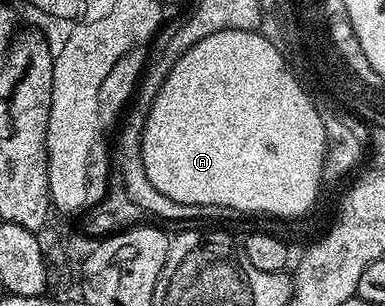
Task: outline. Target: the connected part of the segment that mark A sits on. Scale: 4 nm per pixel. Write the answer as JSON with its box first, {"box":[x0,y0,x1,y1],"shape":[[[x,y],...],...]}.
{"box":[142,31,326,221],"shape":[[[221,31],[212,33],[212,37],[204,37],[204,41],[196,41],[196,45],[192,45],[192,49],[188,49],[188,53],[184,53],[176,65],[172,65],[168,77],[157,84],[152,109],[142,130],[144,173],[148,173],[148,181],[152,181],[152,185],[164,193],[164,197],[172,197],[172,201],[184,205],[220,207],[227,212],[259,211],[262,215],[279,215],[277,218],[282,221],[294,221],[314,211],[318,189],[323,186],[322,166],[325,165],[326,148],[324,124],[314,107],[310,92],[299,85],[285,57],[272,45],[272,41],[258,31]]]}

